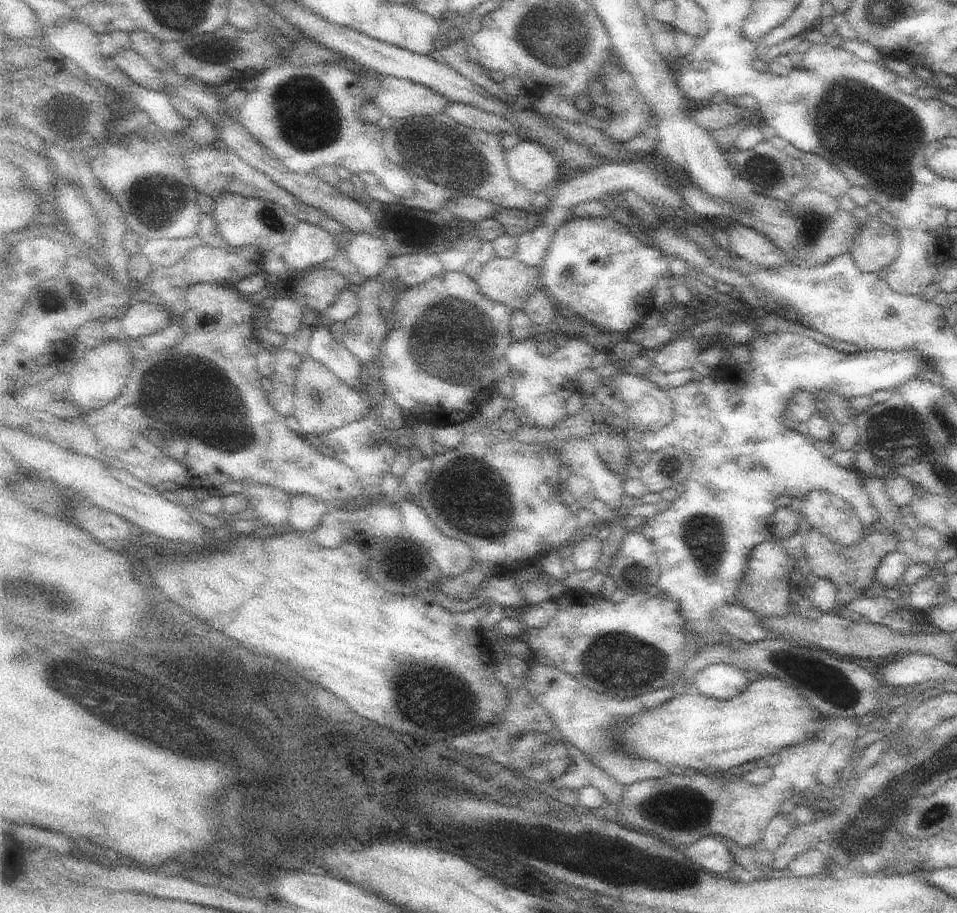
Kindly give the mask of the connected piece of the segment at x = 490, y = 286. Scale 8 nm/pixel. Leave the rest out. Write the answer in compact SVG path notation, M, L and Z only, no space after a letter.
M495 257L482 268L475 280L484 296L520 310L538 288L544 287L541 269L526 266L516 257Z

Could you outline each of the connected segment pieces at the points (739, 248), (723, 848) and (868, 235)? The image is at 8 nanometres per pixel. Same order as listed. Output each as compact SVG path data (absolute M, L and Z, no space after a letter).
M732 221L732 226L724 232L729 236L730 250L740 258L750 260L752 264L760 264L766 268L780 268L789 264L784 252L753 228Z
M712 836L697 839L684 849L684 853L697 867L700 866L722 878L730 875L735 864L735 858L727 846Z
M869 216L860 223L860 230L852 244L852 258L862 272L888 270L900 252L900 236L895 228L880 217Z

